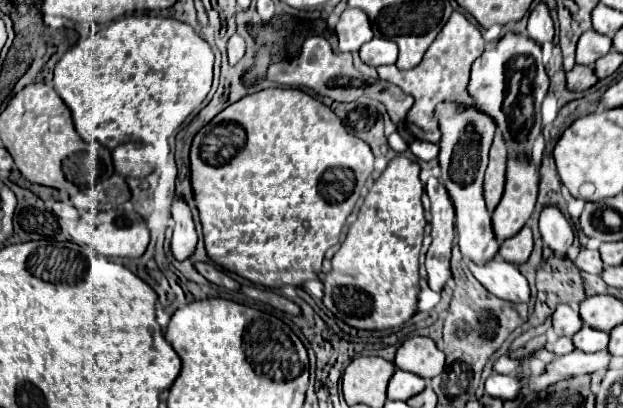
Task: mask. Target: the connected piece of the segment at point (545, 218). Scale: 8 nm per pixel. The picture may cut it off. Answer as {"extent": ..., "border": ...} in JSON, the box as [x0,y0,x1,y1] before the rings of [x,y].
{"extent":[540,207,574,257],"border":[[[546,207],[540,215],[540,233],[542,233],[542,241],[556,253],[566,257],[568,247],[574,241],[574,233],[570,223],[566,221],[566,217],[554,209],[554,207]]]}

